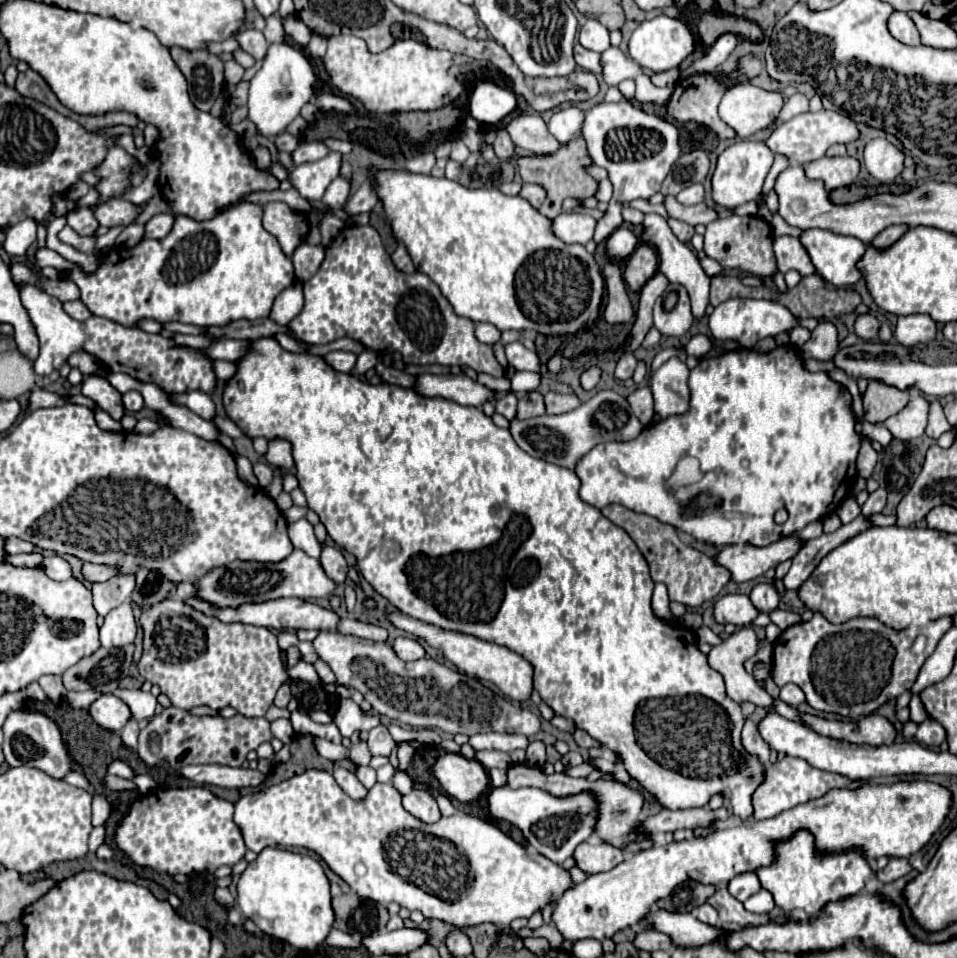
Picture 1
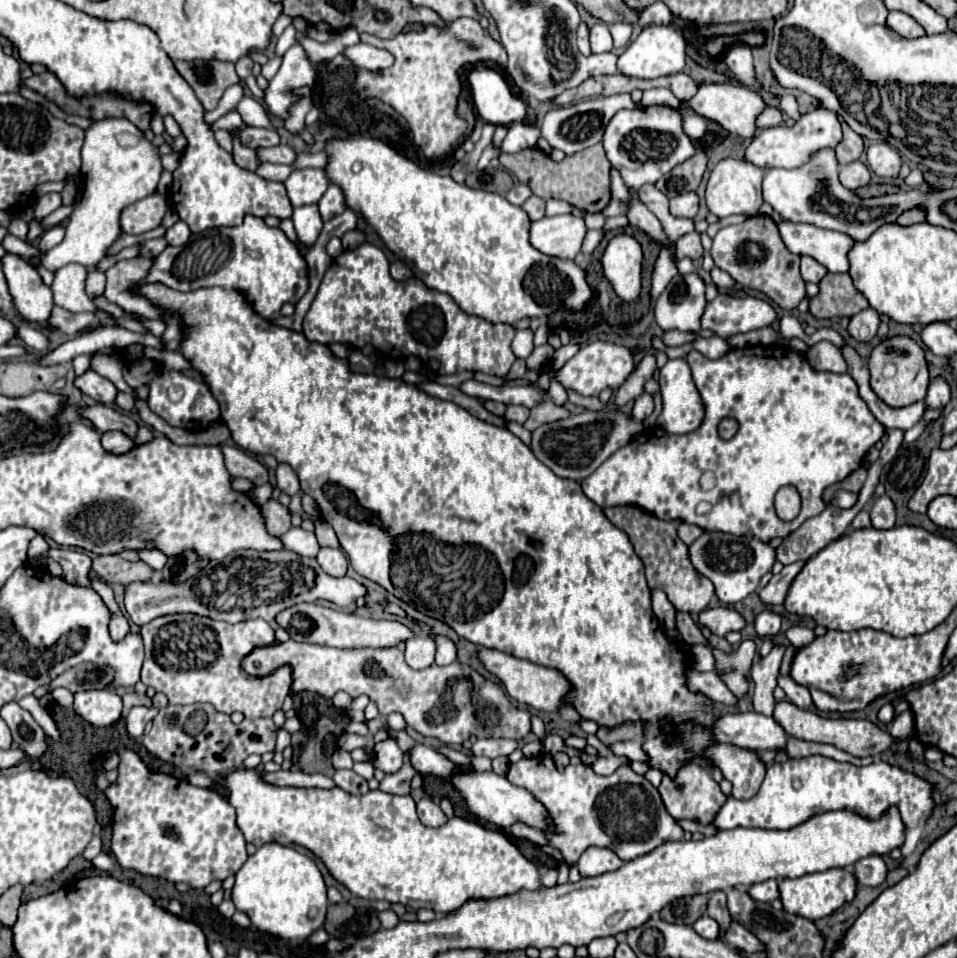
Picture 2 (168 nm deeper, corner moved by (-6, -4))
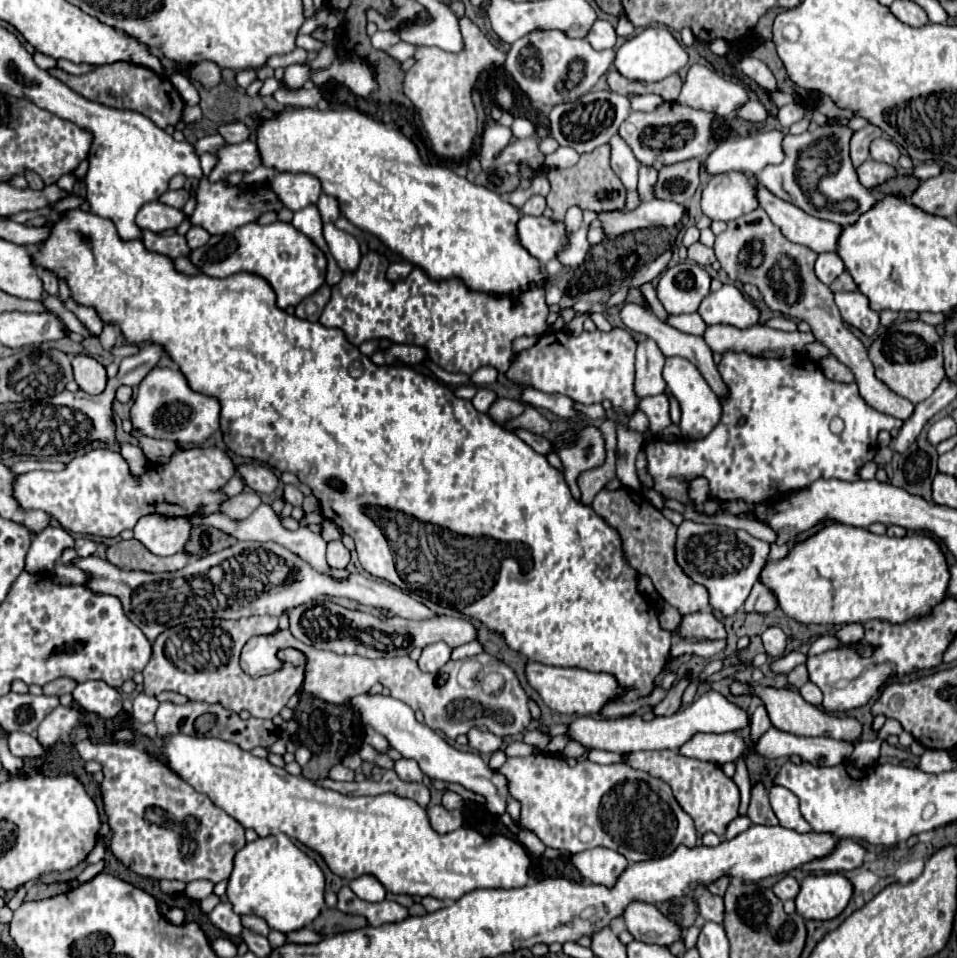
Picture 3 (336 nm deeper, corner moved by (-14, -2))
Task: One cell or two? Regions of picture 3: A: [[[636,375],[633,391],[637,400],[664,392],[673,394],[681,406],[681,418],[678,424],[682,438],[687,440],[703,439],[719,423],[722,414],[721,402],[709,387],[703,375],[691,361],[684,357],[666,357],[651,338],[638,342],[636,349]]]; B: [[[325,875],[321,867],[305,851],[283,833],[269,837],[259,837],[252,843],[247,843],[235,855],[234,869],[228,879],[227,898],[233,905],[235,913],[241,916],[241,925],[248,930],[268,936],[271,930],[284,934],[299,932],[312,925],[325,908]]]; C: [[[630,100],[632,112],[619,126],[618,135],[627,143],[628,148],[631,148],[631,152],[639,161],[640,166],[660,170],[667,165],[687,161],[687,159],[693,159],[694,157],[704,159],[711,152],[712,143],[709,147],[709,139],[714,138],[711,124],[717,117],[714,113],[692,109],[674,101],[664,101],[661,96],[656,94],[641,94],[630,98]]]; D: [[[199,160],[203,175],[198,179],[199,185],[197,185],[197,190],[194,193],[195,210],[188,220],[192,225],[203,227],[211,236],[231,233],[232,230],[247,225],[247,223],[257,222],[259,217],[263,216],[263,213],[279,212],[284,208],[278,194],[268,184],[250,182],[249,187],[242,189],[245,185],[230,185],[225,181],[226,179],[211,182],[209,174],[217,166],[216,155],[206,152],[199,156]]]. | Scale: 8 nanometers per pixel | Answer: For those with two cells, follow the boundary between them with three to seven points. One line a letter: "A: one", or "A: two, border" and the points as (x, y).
A: two, border (666, 358), (661, 376), (666, 384), (667, 391)
B: two, border (241, 916), (243, 914), (256, 914), (271, 929)
C: two, border (664, 102), (649, 111), (632, 111)
D: one

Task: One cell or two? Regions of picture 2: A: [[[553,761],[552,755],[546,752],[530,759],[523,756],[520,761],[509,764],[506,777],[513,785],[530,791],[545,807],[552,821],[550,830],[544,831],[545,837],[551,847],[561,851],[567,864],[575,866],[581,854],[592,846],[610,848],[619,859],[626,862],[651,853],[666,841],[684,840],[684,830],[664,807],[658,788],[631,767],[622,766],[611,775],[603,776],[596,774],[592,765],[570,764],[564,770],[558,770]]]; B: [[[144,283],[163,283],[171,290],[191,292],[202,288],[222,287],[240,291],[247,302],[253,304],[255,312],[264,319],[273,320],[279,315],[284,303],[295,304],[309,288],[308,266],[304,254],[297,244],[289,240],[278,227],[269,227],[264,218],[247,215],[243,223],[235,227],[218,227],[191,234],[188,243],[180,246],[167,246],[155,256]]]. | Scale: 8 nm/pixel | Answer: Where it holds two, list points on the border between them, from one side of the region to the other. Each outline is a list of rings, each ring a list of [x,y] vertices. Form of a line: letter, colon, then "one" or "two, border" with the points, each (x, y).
A: one
B: one

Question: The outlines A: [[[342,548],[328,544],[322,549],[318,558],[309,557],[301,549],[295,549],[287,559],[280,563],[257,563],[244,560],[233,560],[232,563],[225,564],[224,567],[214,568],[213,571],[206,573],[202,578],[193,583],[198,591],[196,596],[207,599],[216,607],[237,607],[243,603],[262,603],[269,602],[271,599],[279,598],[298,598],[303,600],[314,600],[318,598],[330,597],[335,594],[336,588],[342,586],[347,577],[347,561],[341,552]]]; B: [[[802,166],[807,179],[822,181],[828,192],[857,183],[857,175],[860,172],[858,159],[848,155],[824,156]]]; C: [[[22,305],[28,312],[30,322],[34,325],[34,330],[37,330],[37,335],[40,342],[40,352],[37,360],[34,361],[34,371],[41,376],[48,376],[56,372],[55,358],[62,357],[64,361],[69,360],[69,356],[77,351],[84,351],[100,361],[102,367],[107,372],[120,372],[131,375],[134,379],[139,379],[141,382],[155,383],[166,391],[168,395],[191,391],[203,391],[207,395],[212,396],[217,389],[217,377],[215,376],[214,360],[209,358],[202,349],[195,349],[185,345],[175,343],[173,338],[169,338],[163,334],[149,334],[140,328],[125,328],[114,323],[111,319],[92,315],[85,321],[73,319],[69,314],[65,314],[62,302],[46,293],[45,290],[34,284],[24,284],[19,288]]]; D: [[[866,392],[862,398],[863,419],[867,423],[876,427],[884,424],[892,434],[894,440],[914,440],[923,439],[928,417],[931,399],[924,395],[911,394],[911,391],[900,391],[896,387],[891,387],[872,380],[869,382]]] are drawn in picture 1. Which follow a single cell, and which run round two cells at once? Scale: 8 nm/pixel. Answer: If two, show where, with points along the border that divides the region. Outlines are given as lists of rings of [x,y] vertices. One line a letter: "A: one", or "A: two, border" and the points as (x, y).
A: two, border (318, 557), (324, 572), (339, 586)
B: one
C: one
D: two, border (911, 394), (905, 406), (890, 415), (884, 423)

